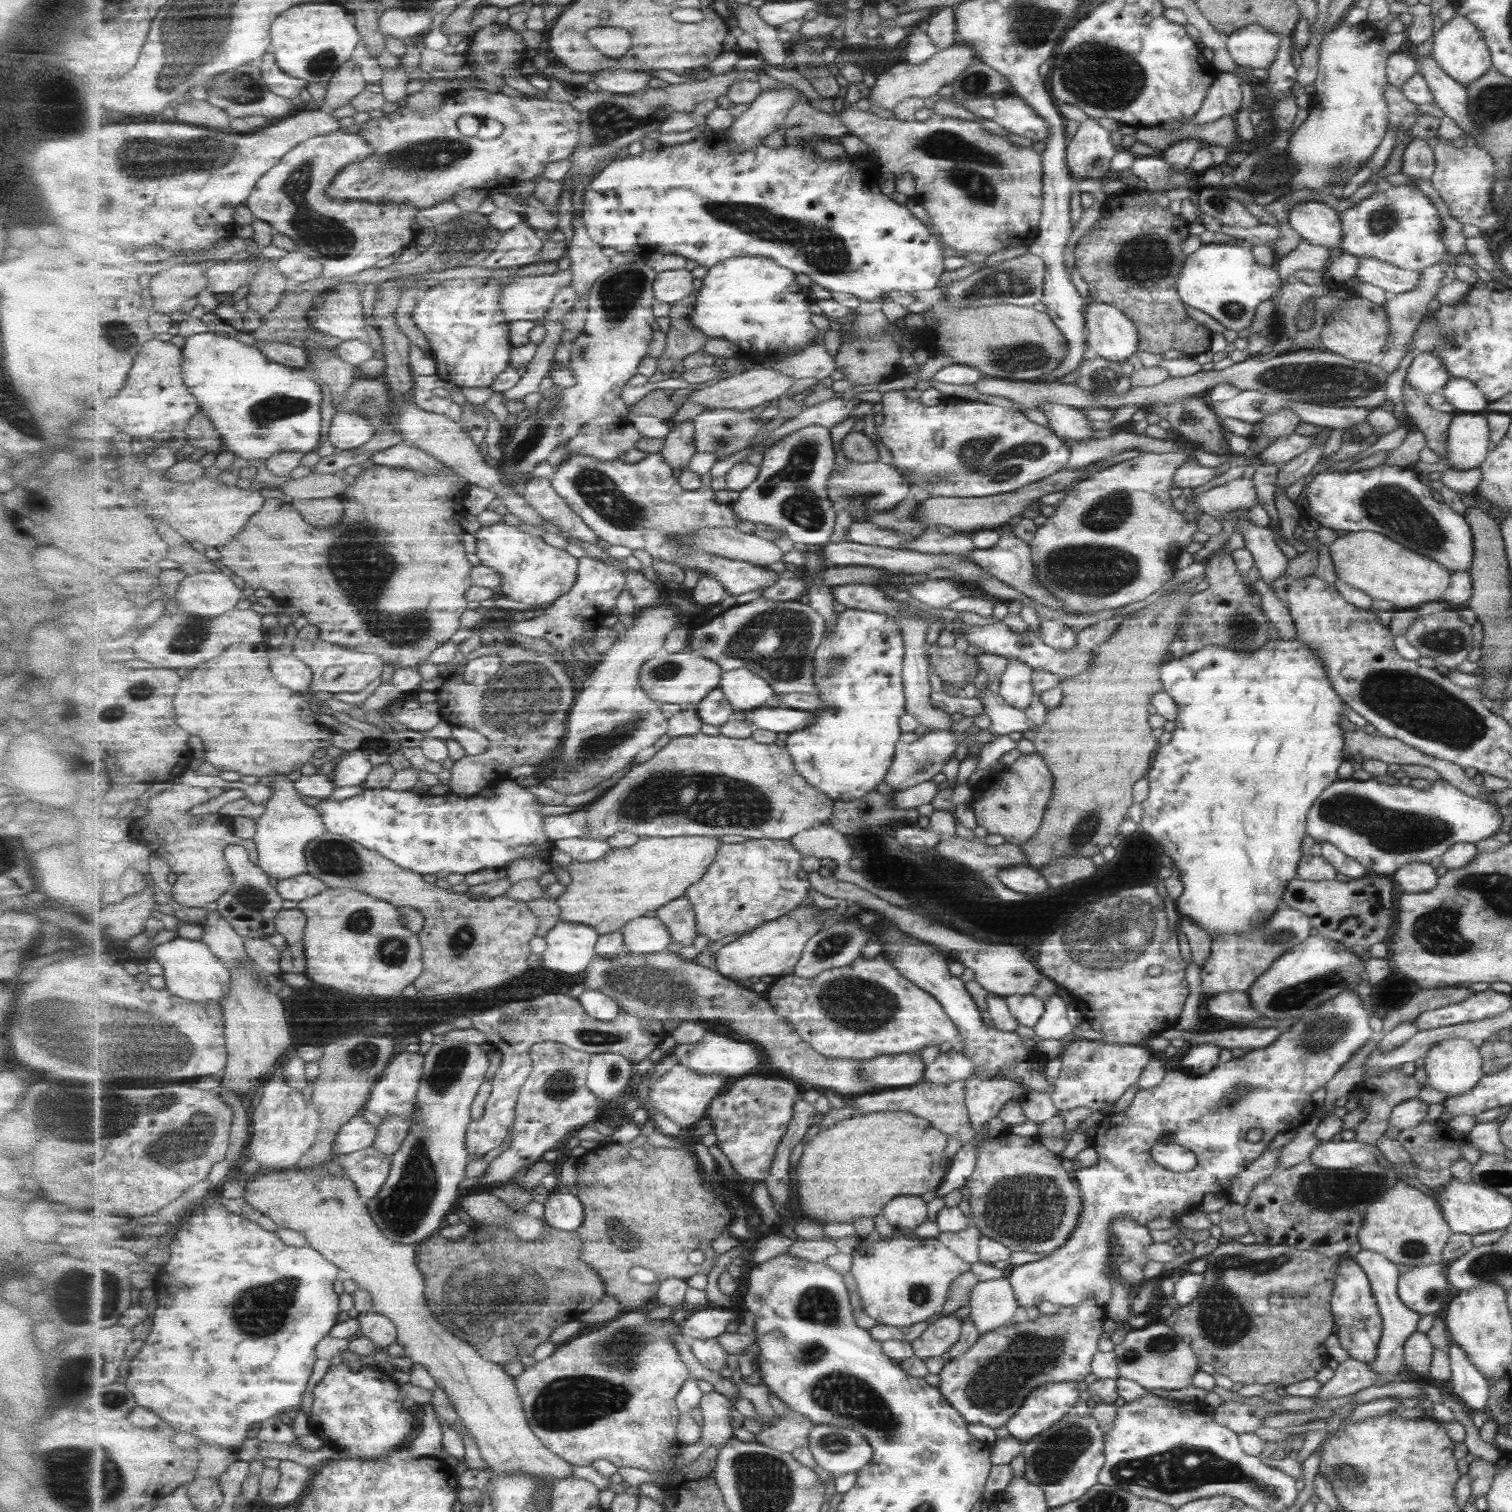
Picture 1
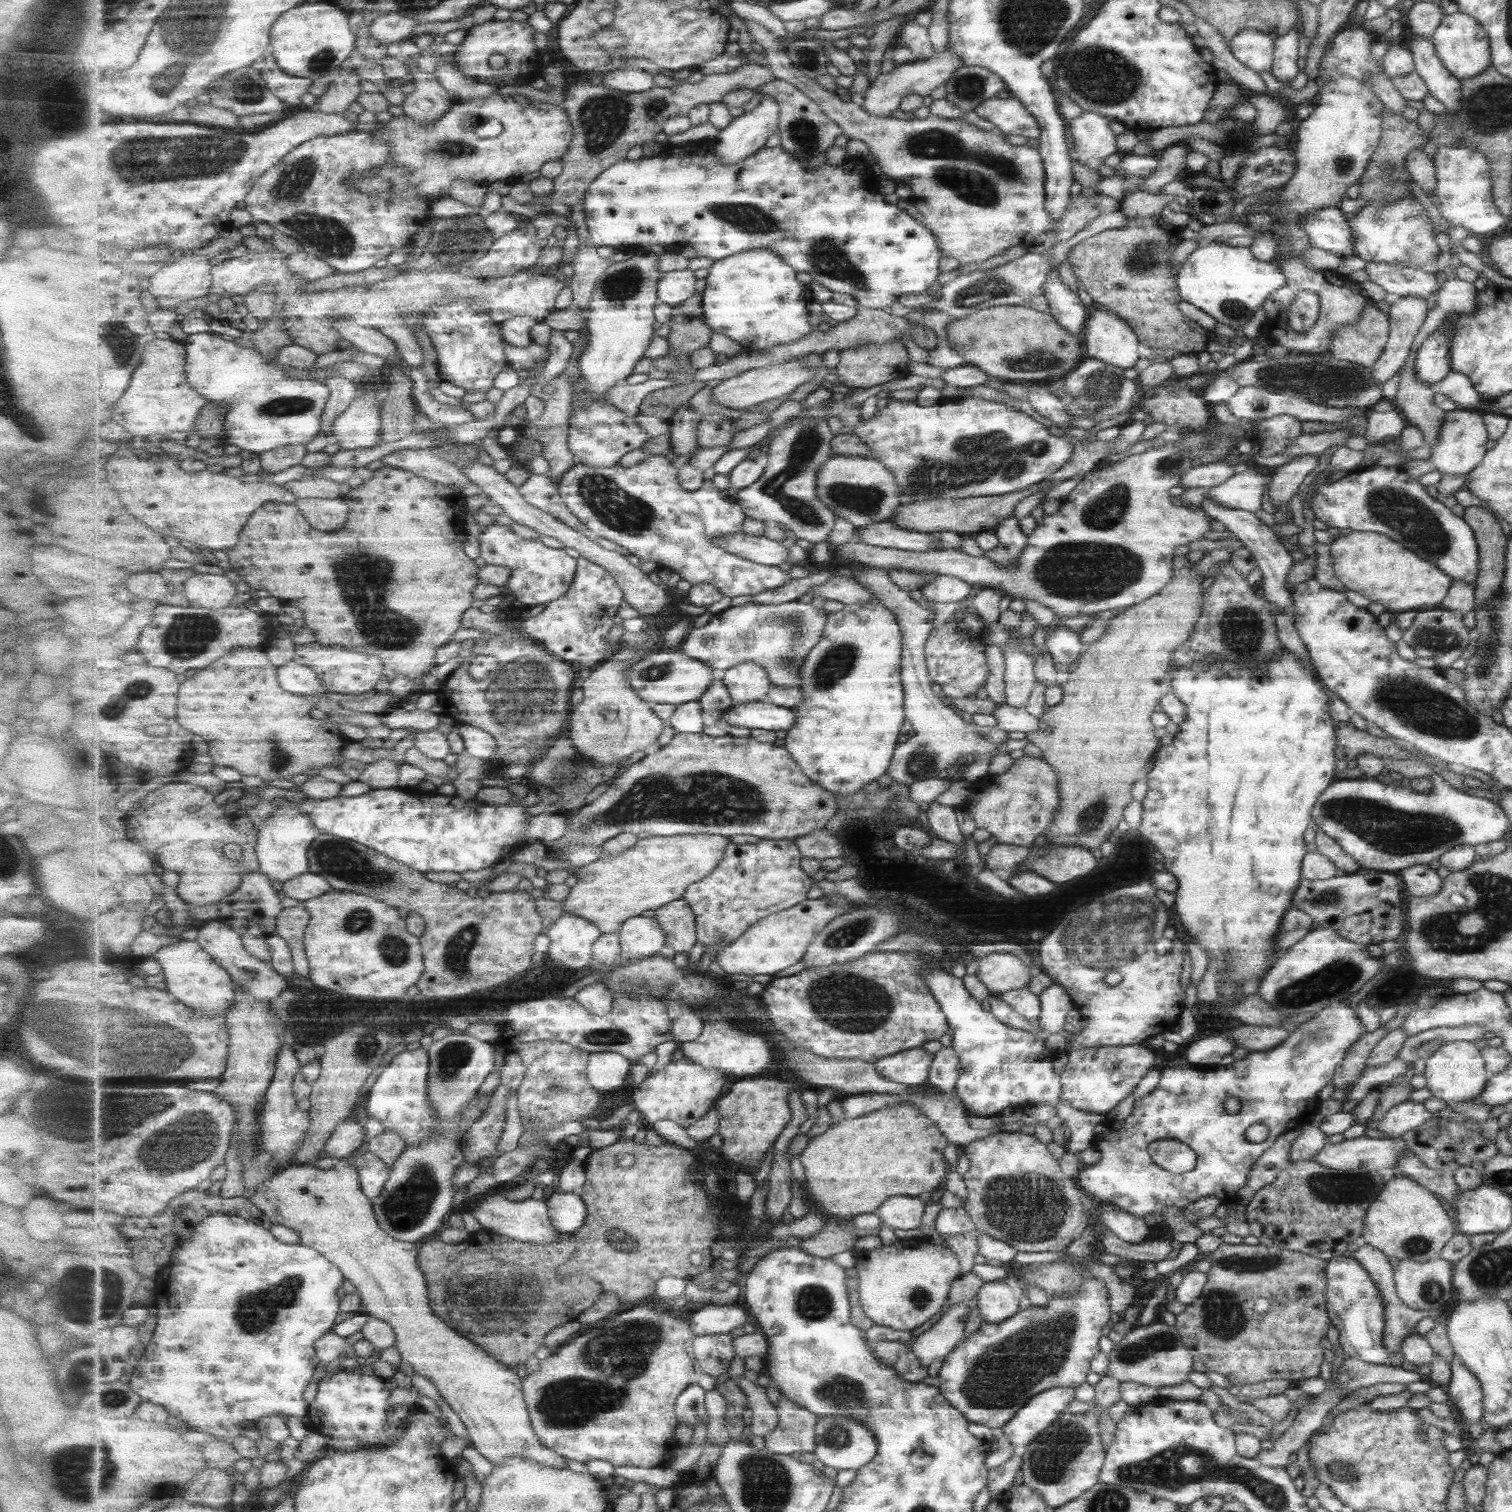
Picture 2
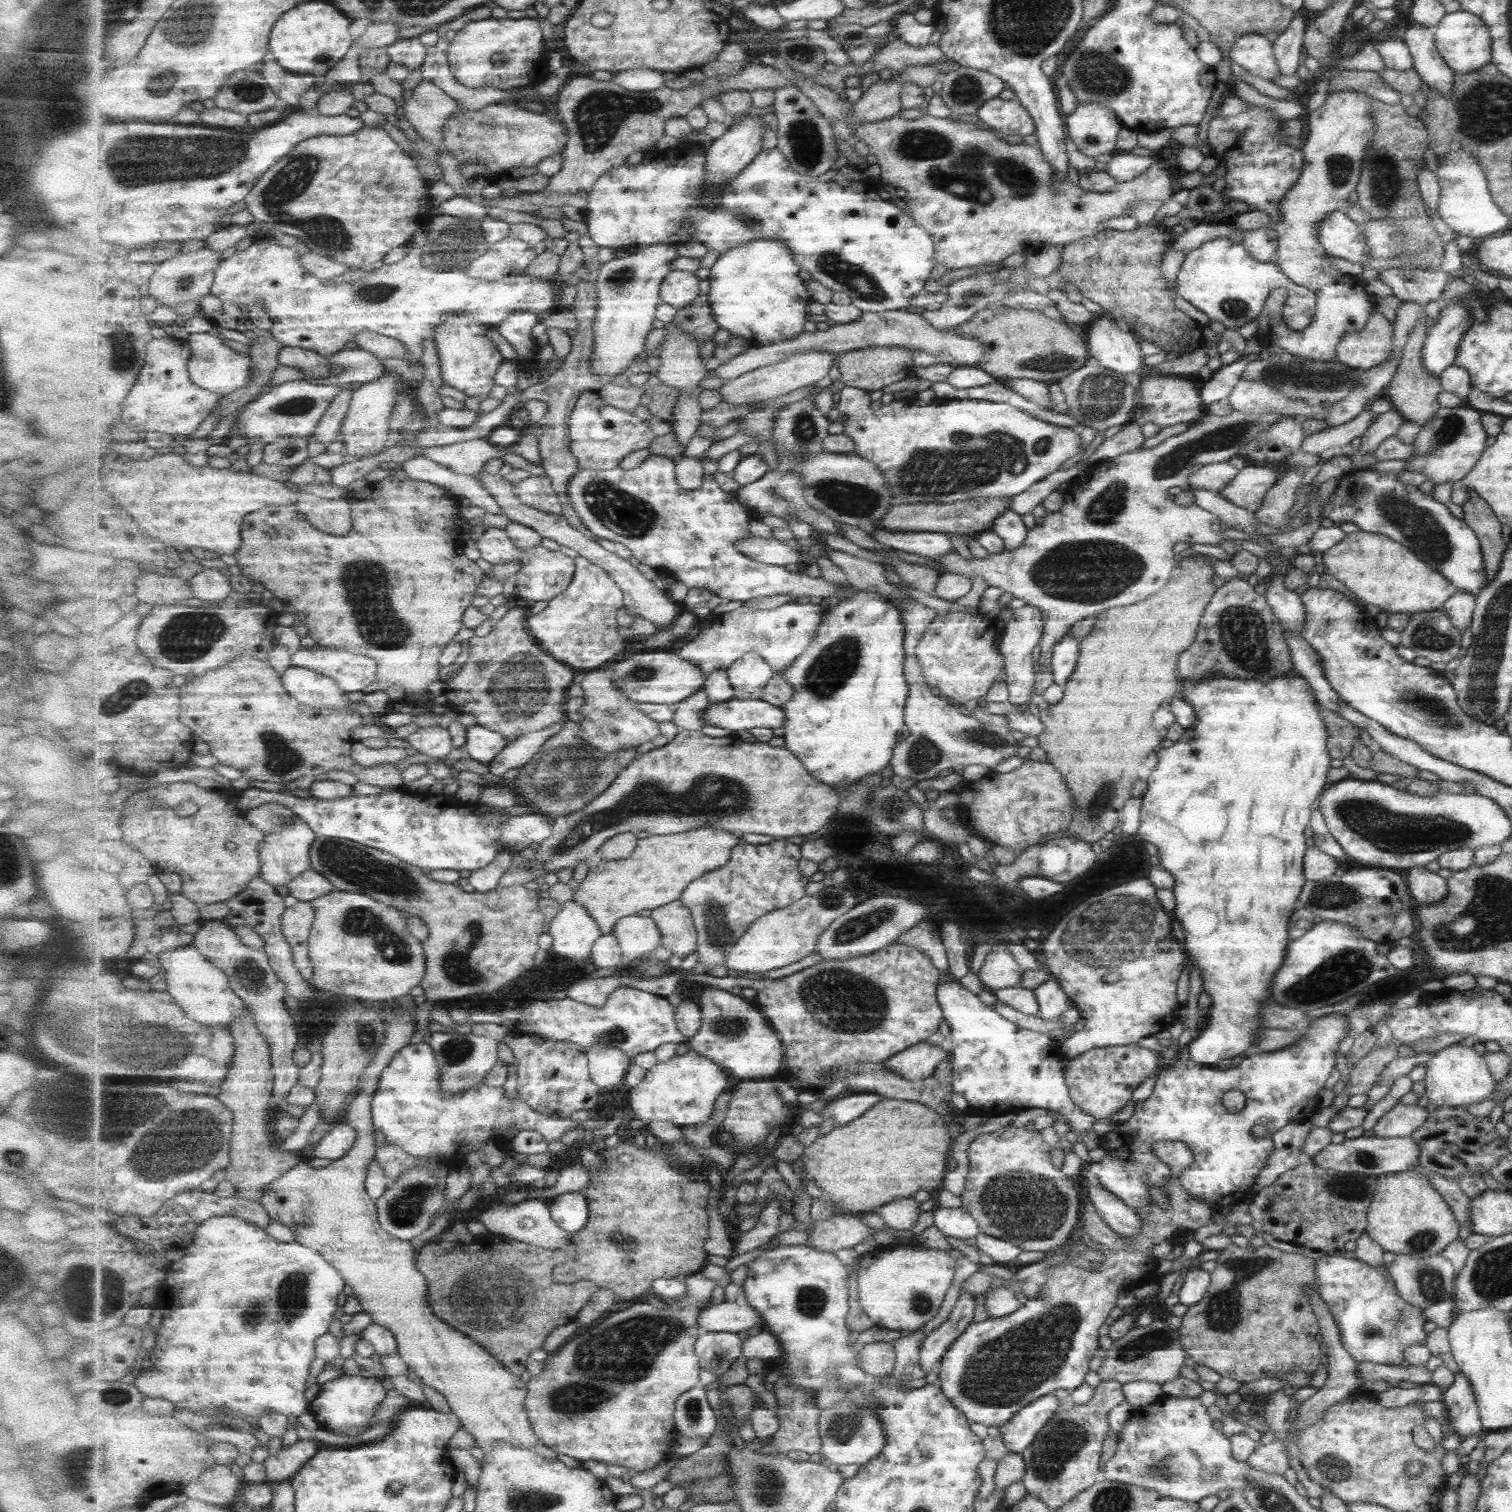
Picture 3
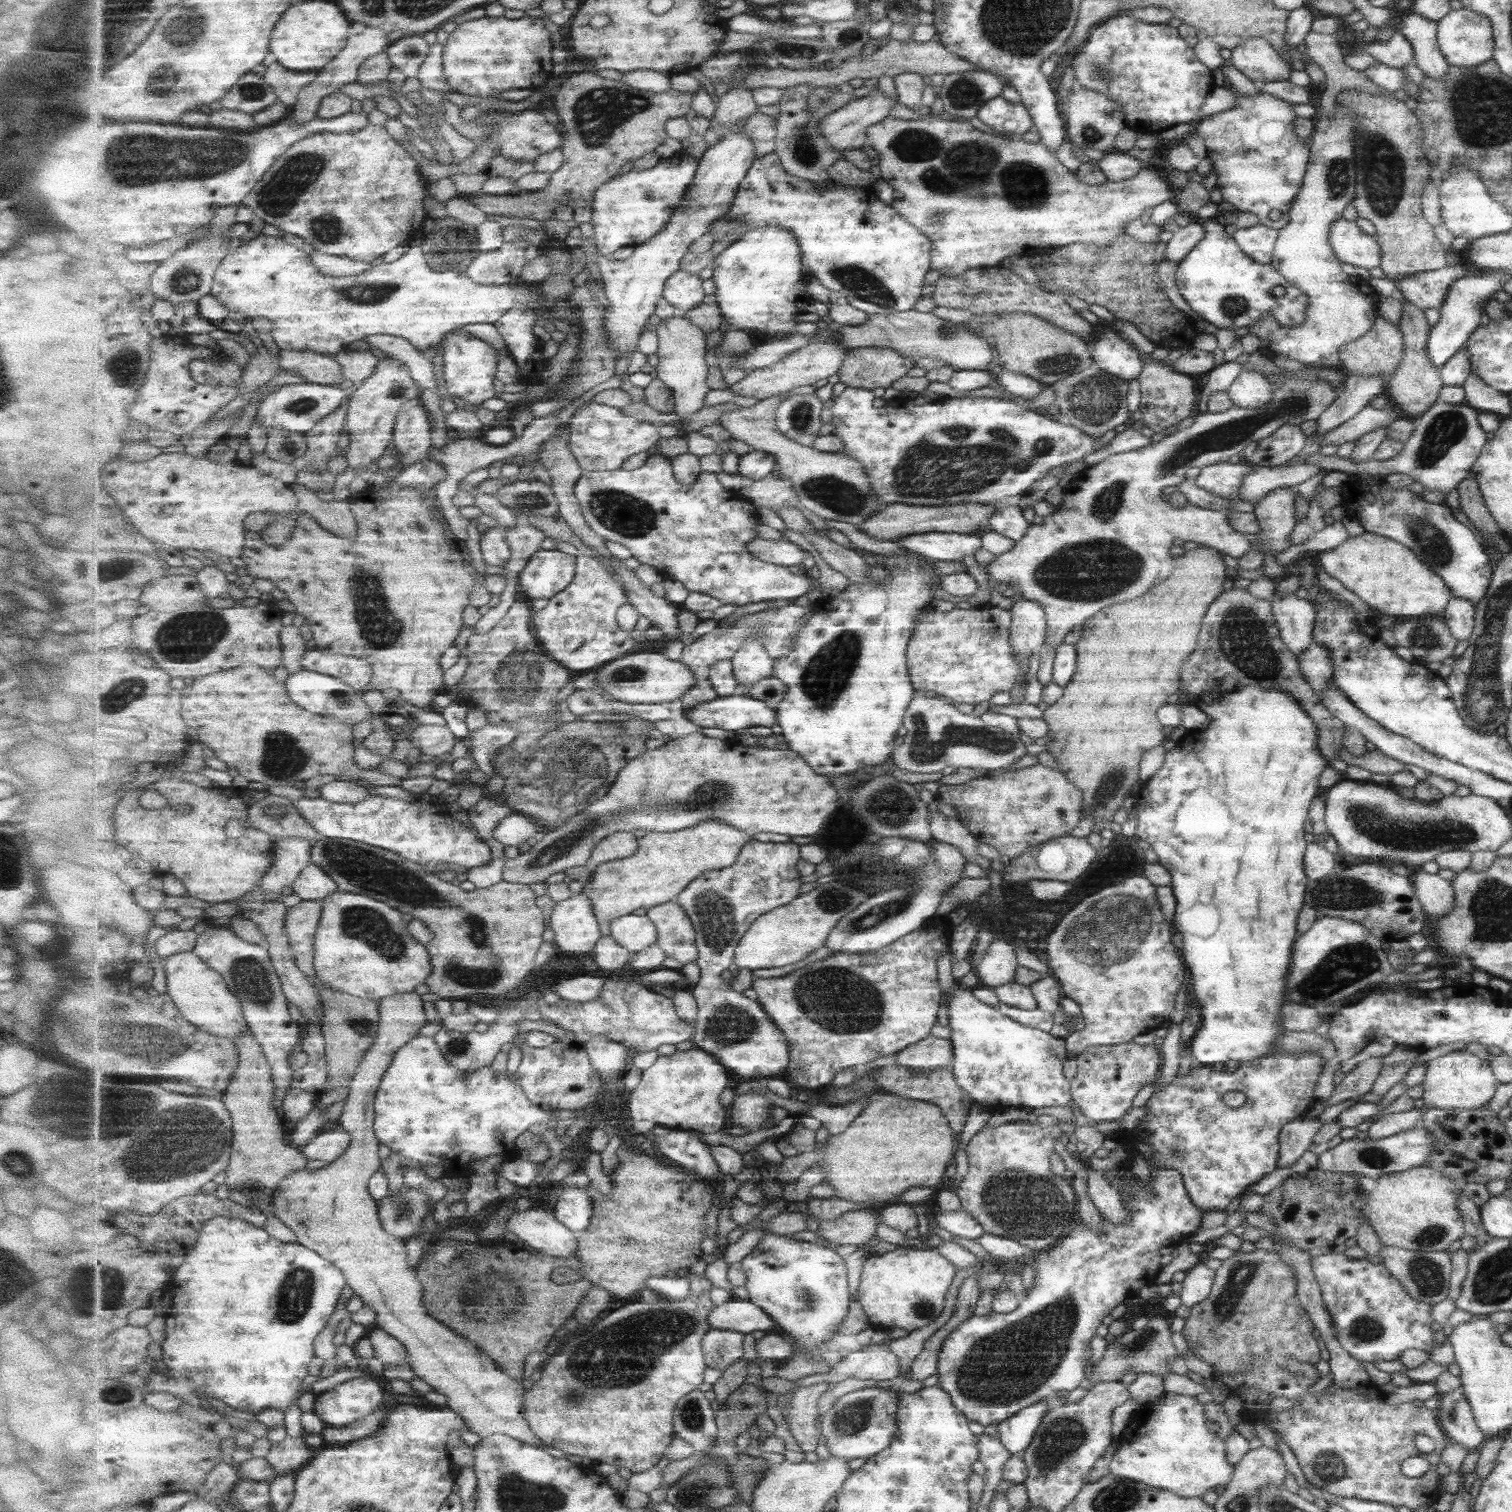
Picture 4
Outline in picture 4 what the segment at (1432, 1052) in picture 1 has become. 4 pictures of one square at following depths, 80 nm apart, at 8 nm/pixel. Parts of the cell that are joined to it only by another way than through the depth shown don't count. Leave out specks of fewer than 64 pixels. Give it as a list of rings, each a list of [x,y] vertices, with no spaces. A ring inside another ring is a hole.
[[[1463,1050],[1450,1051],[1443,1056],[1428,1060],[1424,1067],[1426,1071],[1421,1083],[1423,1092],[1420,1097],[1423,1100],[1424,1109],[1479,1109],[1484,1104],[1488,1104],[1498,1085],[1487,1060],[1479,1059],[1472,1053]]]

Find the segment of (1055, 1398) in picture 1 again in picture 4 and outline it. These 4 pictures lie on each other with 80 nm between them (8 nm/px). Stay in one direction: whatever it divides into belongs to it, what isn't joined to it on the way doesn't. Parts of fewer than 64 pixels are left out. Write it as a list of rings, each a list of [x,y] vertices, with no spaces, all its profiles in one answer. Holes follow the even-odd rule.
[[[1041,1399],[1040,1402],[1017,1411],[1005,1422],[997,1424],[996,1437],[1003,1448],[1006,1448],[1011,1455],[1023,1453],[1024,1448],[1031,1442],[1032,1436],[1036,1434],[1044,1412],[1047,1410],[1049,1408],[1045,1399]]]

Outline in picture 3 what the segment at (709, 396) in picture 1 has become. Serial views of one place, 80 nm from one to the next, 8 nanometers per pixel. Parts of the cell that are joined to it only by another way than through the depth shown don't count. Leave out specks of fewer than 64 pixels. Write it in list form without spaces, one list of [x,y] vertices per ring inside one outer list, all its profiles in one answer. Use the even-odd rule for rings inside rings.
[[[809,351],[787,357],[783,362],[758,368],[738,376],[737,378],[725,381],[718,389],[723,401],[731,404],[746,405],[747,402],[764,402],[776,399],[781,395],[788,395],[803,386],[811,386],[823,378],[829,376],[831,368],[838,364],[838,355],[829,351]]]

